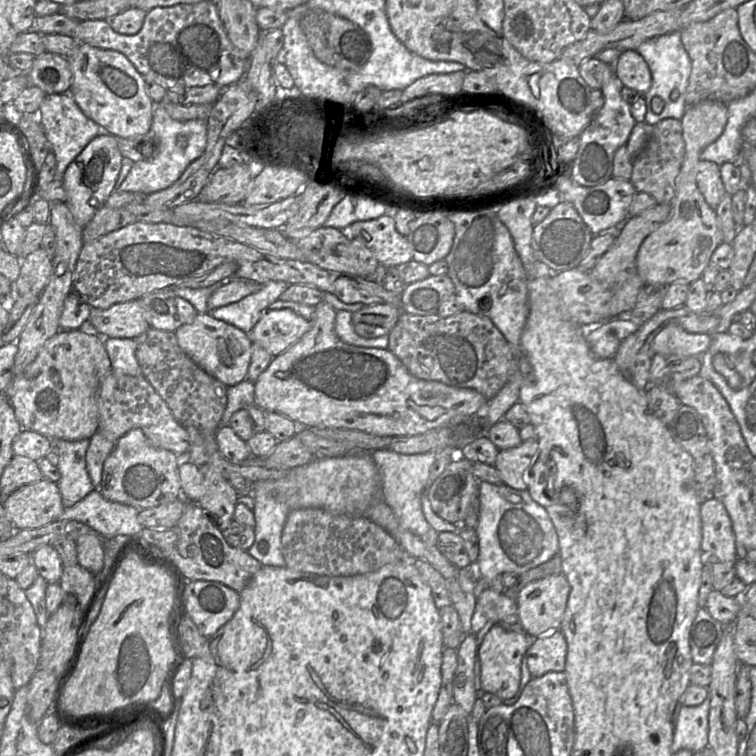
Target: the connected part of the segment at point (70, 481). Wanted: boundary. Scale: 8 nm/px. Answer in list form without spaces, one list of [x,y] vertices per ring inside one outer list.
[[[49,439],[51,444],[55,445],[60,451],[60,461],[57,468],[61,477],[57,485],[61,493],[63,506],[68,508],[81,501],[95,489],[86,464],[86,451],[90,440]]]

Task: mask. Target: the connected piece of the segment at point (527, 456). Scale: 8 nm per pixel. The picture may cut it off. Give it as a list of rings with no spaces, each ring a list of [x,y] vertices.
[[[527,440],[517,447],[500,450],[494,467],[498,470],[503,484],[517,490],[527,490],[524,472],[532,467],[538,456],[538,441]]]

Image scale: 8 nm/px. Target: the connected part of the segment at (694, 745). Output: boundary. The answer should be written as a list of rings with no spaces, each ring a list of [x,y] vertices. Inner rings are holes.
[[[709,696],[697,706],[680,707],[673,733],[672,754],[681,749],[700,752],[708,746],[709,709]]]

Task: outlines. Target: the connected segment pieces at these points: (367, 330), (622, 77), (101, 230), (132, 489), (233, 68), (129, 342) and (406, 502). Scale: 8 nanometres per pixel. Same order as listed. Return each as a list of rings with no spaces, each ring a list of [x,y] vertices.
[[[390,304],[365,305],[353,313],[352,323],[358,335],[373,339],[389,334],[400,315],[401,310]]]
[[[637,50],[622,51],[612,64],[613,73],[621,84],[644,95],[651,87],[652,76],[648,64]]]
[[[104,205],[96,211],[92,219],[82,228],[83,243],[93,241],[135,221],[137,221],[135,215],[126,208],[112,208]]]
[[[132,429],[119,438],[105,460],[99,490],[107,500],[139,510],[174,501],[182,497],[180,462],[176,453],[153,446],[142,430]]]
[[[214,1],[155,7],[147,12],[141,30],[134,35],[117,33],[109,20],[79,21],[72,38],[124,54],[142,76],[152,77],[166,89],[206,85],[227,88],[241,81],[247,71],[248,60],[239,57],[228,38]]]
[[[104,338],[112,369],[129,376],[142,376],[136,357],[136,341],[128,338]]]
[[[449,448],[449,449],[443,449],[443,450],[436,450],[436,451],[431,451],[431,452],[427,452],[427,453],[418,453],[418,454],[400,454],[400,453],[396,453],[390,450],[373,450],[372,453],[372,458],[373,461],[375,463],[375,465],[377,466],[380,476],[381,476],[381,482],[383,485],[383,499],[385,500],[385,502],[391,507],[391,509],[393,510],[395,516],[397,517],[399,524],[406,530],[408,530],[409,532],[411,532],[412,534],[414,534],[415,536],[421,538],[422,540],[431,543],[431,544],[435,544],[436,538],[438,536],[439,533],[437,533],[432,527],[431,525],[427,522],[425,515],[423,513],[422,510],[422,502],[421,502],[421,497],[422,494],[424,492],[424,490],[426,489],[426,494],[427,494],[427,487],[428,487],[428,481],[429,481],[429,476],[428,476],[428,472],[429,472],[429,468],[434,464],[434,462],[442,455],[444,454],[448,454],[448,453],[453,453],[454,450],[461,450],[459,448]]]

